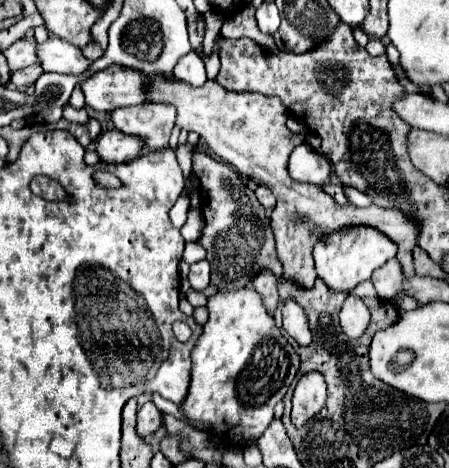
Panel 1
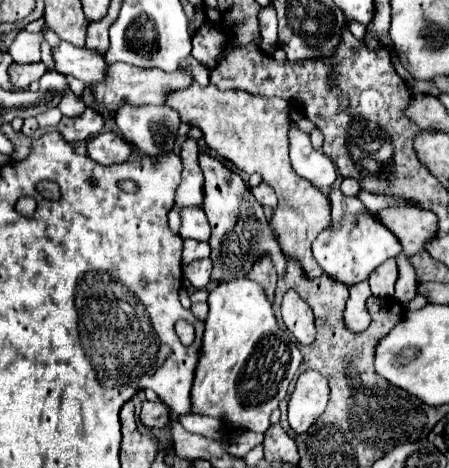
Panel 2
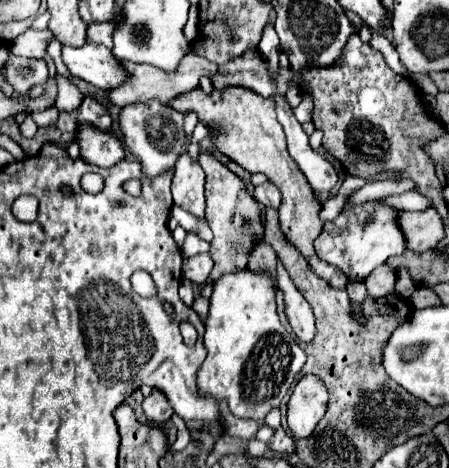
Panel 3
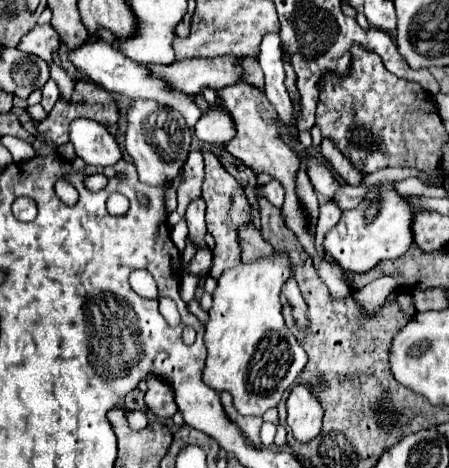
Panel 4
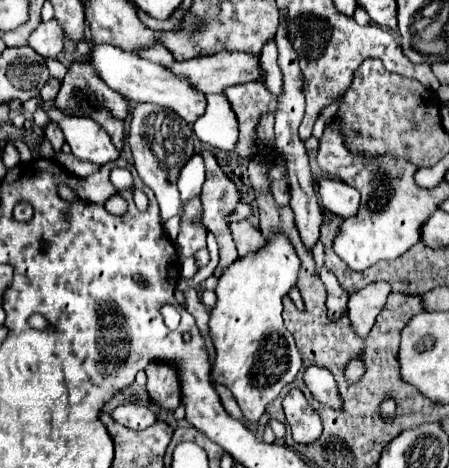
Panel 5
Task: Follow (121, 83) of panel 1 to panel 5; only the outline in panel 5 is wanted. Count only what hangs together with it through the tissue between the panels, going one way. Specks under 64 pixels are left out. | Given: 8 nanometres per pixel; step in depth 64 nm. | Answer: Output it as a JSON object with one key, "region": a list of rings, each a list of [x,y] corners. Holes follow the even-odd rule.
{"region":[[[218,52],[212,56],[192,58],[166,66],[172,74],[188,78],[190,86],[198,92],[222,92],[228,86],[254,82],[262,78],[260,58],[242,52]]]}

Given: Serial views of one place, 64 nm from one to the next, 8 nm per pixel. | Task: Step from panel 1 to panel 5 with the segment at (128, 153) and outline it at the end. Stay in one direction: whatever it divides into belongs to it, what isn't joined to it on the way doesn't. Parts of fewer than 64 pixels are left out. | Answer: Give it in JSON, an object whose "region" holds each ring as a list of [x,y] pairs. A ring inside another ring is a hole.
{"region":[[[54,110],[48,112],[50,120],[56,120],[66,136],[66,142],[72,148],[72,154],[88,162],[112,162],[120,156],[118,148],[112,144],[108,132],[100,128],[88,116],[56,116]]]}

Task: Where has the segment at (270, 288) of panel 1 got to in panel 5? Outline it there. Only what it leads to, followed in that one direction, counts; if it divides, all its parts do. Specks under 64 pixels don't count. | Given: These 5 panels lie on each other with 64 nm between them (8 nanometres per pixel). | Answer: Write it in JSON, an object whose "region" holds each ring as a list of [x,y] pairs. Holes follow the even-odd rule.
{"region":[[[248,220],[234,222],[230,228],[232,228],[232,236],[234,236],[234,242],[236,242],[240,256],[246,256],[246,254],[256,252],[266,246],[266,240],[262,238],[260,230],[254,228]]]}

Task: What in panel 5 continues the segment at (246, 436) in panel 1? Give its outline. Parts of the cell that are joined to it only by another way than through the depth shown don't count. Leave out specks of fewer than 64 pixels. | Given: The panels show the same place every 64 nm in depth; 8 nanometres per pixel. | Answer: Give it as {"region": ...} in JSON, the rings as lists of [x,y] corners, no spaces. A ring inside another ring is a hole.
{"region":[[[274,234],[272,240],[260,252],[256,252],[256,256],[238,258],[236,264],[228,266],[214,290],[218,300],[210,312],[208,326],[208,336],[214,344],[214,364],[210,368],[210,382],[226,386],[234,394],[242,414],[252,422],[266,412],[266,406],[280,396],[284,386],[288,386],[302,368],[302,356],[296,348],[294,336],[286,330],[282,322],[282,296],[286,296],[290,288],[296,286],[298,270],[300,258],[296,256],[292,244],[286,240],[286,236]]]}

